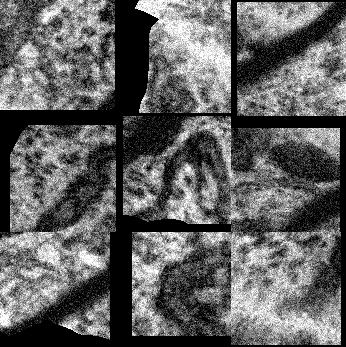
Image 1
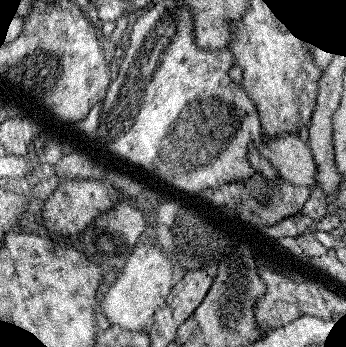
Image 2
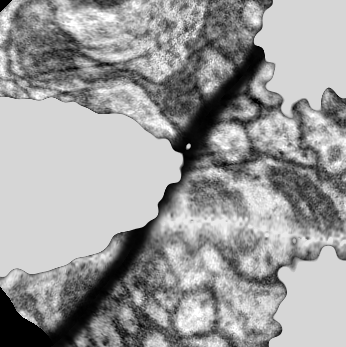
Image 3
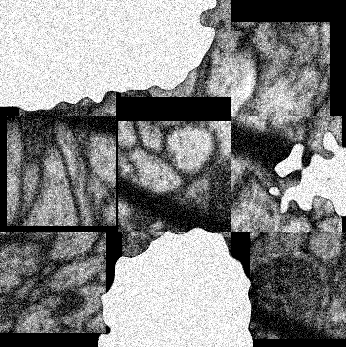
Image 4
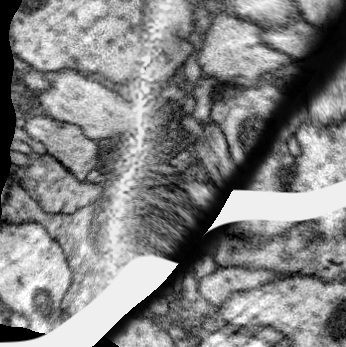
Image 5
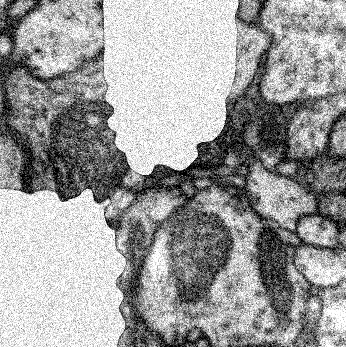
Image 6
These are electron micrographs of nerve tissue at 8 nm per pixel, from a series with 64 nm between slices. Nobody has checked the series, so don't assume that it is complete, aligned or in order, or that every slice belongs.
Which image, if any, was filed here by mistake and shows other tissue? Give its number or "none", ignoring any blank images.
1

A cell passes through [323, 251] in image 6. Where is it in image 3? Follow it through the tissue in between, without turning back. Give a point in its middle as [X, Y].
[276, 131]

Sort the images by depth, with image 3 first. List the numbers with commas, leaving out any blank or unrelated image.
3, 2, 4, 5, 6

